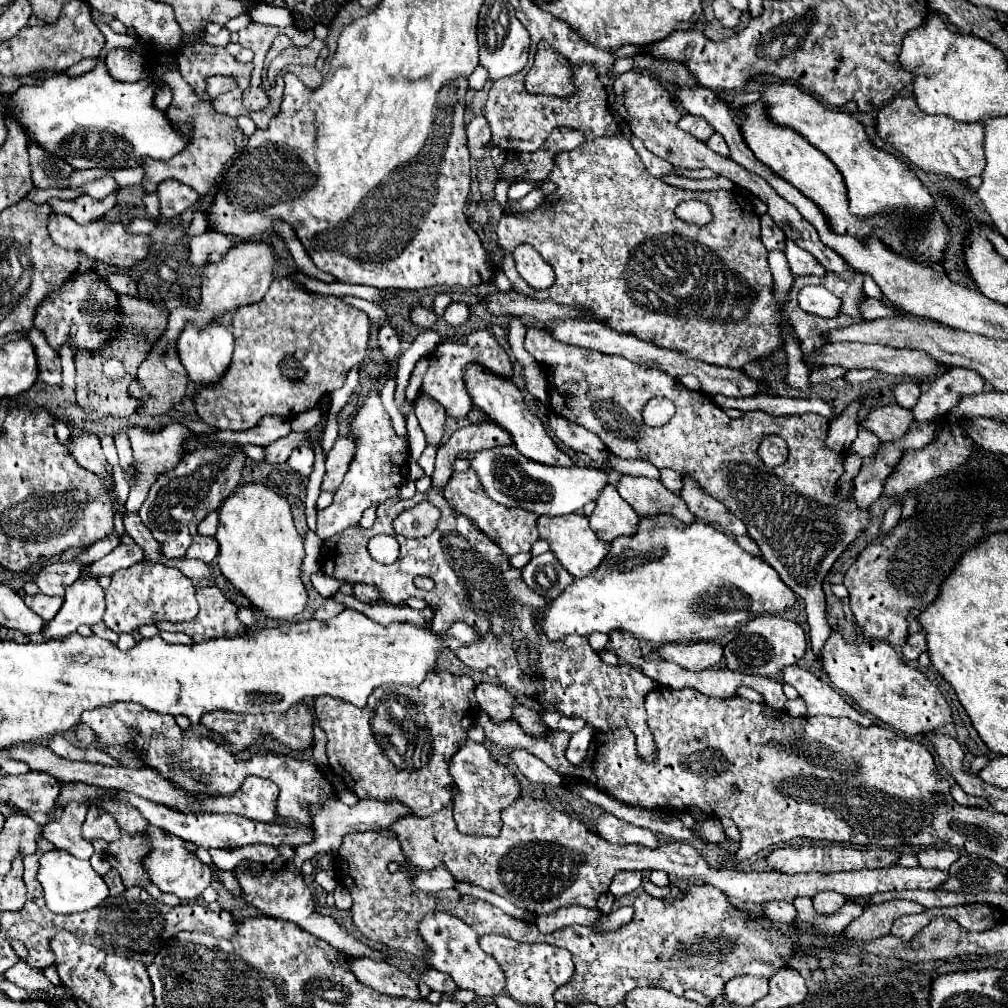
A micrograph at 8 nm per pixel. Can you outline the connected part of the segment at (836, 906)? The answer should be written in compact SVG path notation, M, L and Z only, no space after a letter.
M819 892L813 898L813 906L819 914L832 914L842 908L846 898L836 892Z

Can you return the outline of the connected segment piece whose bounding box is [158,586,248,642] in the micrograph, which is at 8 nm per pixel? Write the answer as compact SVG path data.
M218 586L196 588L196 600L200 604L200 612L192 622L160 622L160 630L176 630L188 634L194 642L202 642L202 632L216 632L218 636L240 636L246 634L246 624L238 618L238 606L230 602Z

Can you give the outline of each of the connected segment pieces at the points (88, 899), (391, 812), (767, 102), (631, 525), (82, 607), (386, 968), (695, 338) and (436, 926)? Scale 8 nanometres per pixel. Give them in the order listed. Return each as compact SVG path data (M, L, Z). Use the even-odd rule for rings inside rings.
M54 848L50 852L44 852L40 856L40 870L38 870L38 882L44 888L44 898L48 910L54 914L72 914L72 912L84 912L104 902L108 896L108 886L98 876L88 860L80 860L72 856L68 850Z
M332 794L332 798L324 804L324 806L310 806L310 818L312 818L312 826L316 830L316 838L312 844L308 846L300 846L296 852L296 866L300 868L306 860L312 860L314 856L318 856L320 852L326 854L336 854L336 850L342 846L342 838L346 834L354 834L354 832L366 832L366 830L382 830L388 828L392 822L396 822L400 816L406 816L408 808L400 802L380 802L380 800L362 800L356 806L346 806L338 800L336 794Z
M778 82L764 84L760 100L764 102L766 116L768 120L772 120L772 124L788 126L796 130L812 146L816 146L820 152L832 158L832 162L844 174L852 214L860 218L868 218L868 216L890 212L890 210L926 214L928 210L934 208L934 198L920 184L914 172L904 162L900 162L894 154L876 150L870 144L862 124L850 114L824 108L816 98L802 92L794 84L778 84Z
M610 484L600 492L600 498L596 498L596 508L590 514L592 530L606 542L612 542L622 534L634 534L638 520L640 516Z
M84 568L84 580L76 580L68 586L64 604L60 612L46 624L42 630L46 640L64 638L76 632L80 624L92 626L94 622L102 620L104 614L104 590L98 586L96 580L88 578Z
M348 958L348 964L350 964L350 970L356 974L356 978L362 984L366 984L382 994L424 1000L420 996L416 982L406 972L402 972L400 968L396 968L392 964L372 962L368 958Z
M598 138L592 142L586 142L584 146L578 146L572 152L564 152L556 156L556 166L552 168L552 174L548 174L548 180L556 184L556 192L546 196L544 202L532 210L532 212L520 212L520 214L504 214L502 220L498 222L496 234L498 234L498 242L504 248L504 262L502 262L502 270L508 276L512 288L520 294L526 294L530 298L538 298L538 300L552 300L552 302L560 302L566 304L570 308L576 308L580 312L584 312L588 318L600 322L600 324L608 324L608 328L620 332L620 334L630 334L640 338L642 342L652 342L654 346L666 348L666 350L676 350L680 354L688 354L690 358L700 358L704 362L710 364L720 364L720 366L732 366L732 368L742 368L744 364L768 356L772 354L780 344L780 304L774 298L772 292L772 272L768 266L768 250L762 246L760 242L760 218L754 212L752 202L746 196L740 196L738 192L728 192L728 190L712 190L712 192L692 192L692 190L684 190L678 186L670 186L658 178L654 178L652 174L648 174L648 170L644 170L644 164L640 162L640 156L636 154L636 150L632 148L632 144L624 138ZM684 200L700 200L704 204L710 206L712 212L712 222L706 226L694 226L684 222L682 218L676 216L676 208L680 202ZM520 244L532 244L540 256L554 268L556 272L556 282L552 288L548 290L534 290L530 284L526 284L526 280L518 274L516 266L514 266L514 258L512 258L512 250Z
M436 912L436 914L428 914L420 922L418 930L420 930L420 936L424 938L424 942L432 950L432 954L424 958L430 968L450 974L454 978L454 982L458 984L458 988L472 990L478 996L496 996L496 994L504 992L504 974L502 974L500 966L494 962L494 958L490 954L486 954L478 946L478 936L468 924L464 924L462 920L458 920L456 916L450 916L446 912Z

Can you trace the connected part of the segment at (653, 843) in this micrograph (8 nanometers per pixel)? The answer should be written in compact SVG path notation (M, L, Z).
M610 812L600 814L596 820L596 832L612 844L640 844L648 848L658 848L658 836L646 828L628 824Z

